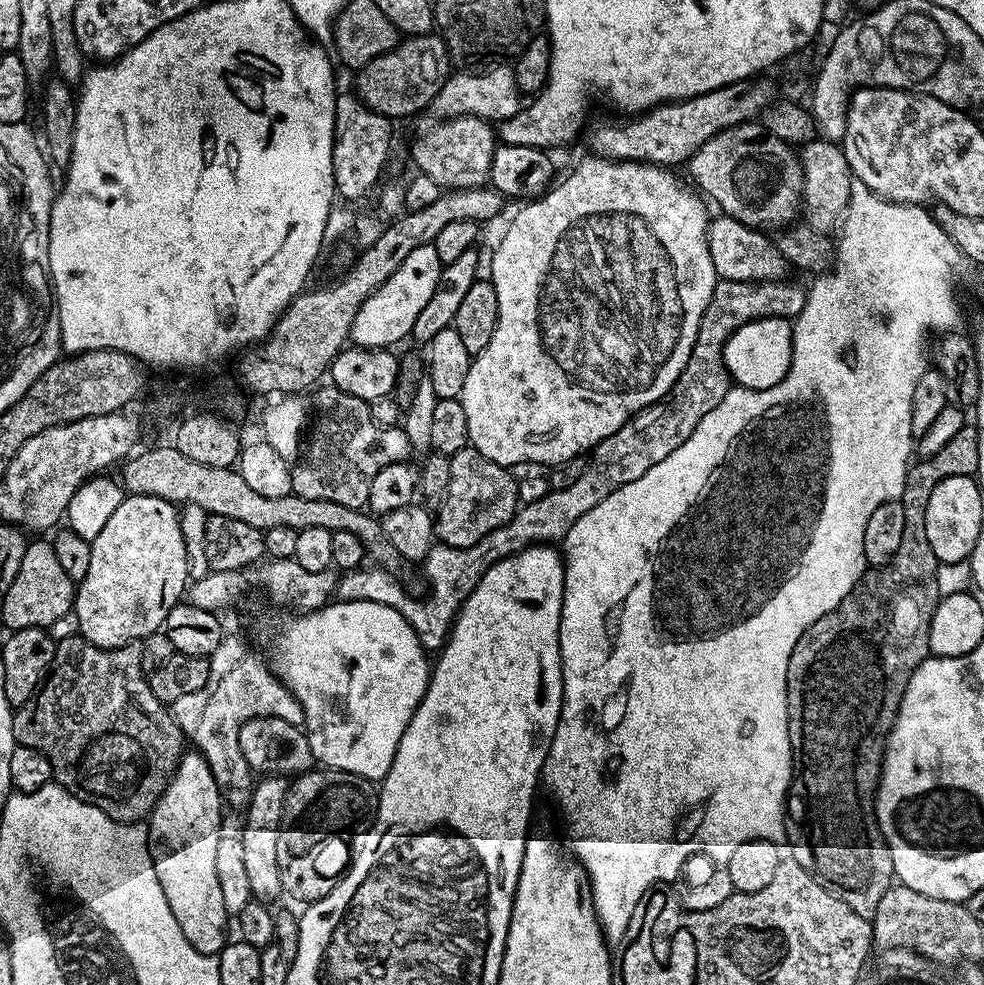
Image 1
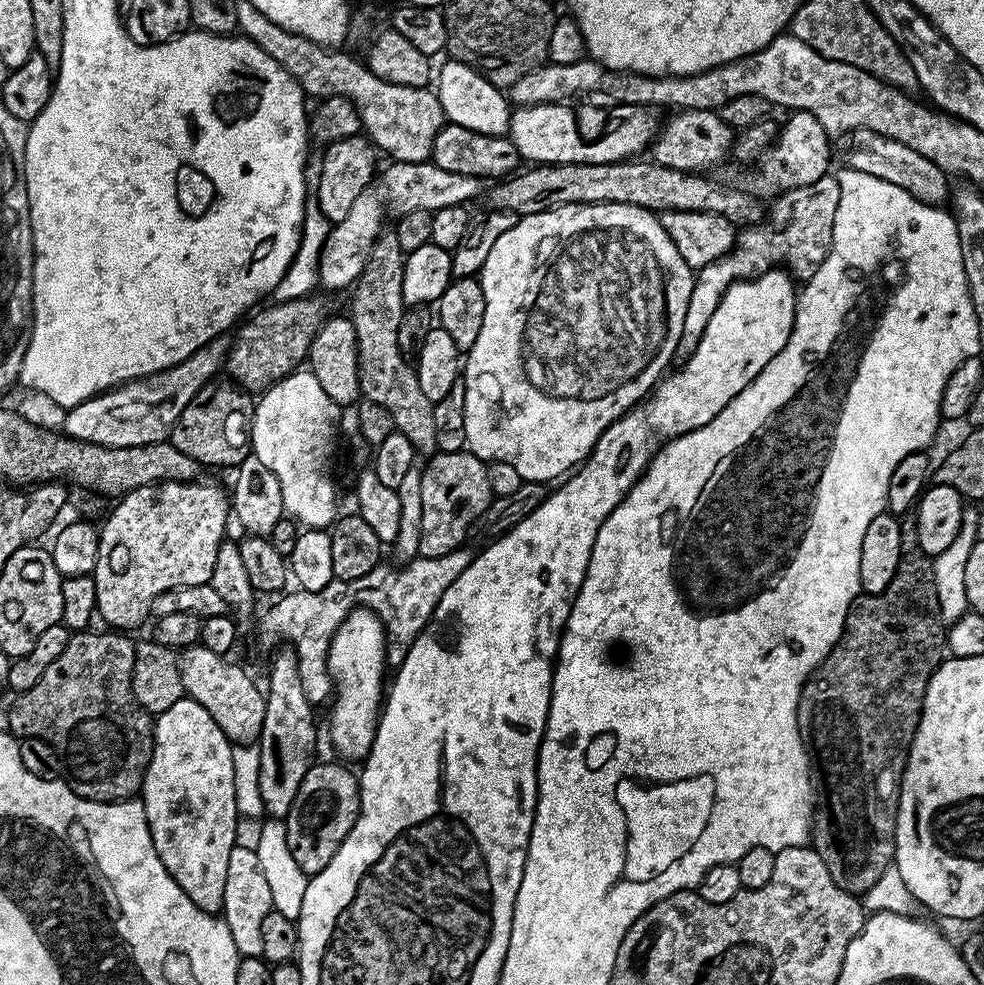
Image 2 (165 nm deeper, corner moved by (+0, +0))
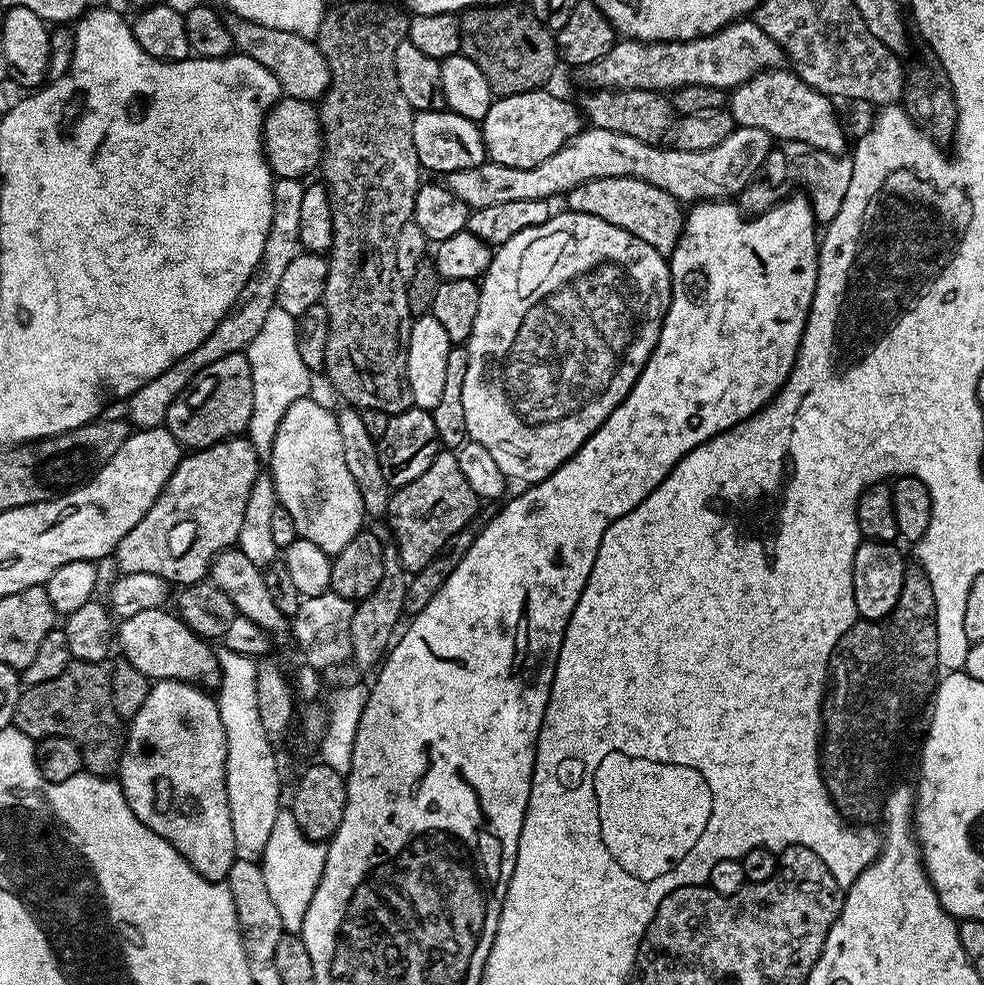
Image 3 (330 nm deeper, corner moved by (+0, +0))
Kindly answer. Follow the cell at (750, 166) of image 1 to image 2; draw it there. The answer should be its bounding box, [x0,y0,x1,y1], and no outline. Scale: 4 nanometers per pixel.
[650,108,734,173]

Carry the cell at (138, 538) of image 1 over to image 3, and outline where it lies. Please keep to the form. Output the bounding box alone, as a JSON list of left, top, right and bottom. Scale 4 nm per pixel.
[114,435,262,586]

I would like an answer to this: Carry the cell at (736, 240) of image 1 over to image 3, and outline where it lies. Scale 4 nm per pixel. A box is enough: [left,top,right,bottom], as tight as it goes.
[567,176,685,254]

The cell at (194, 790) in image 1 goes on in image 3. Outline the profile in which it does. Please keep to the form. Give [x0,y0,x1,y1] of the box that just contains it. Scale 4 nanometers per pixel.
[118,680,236,882]

